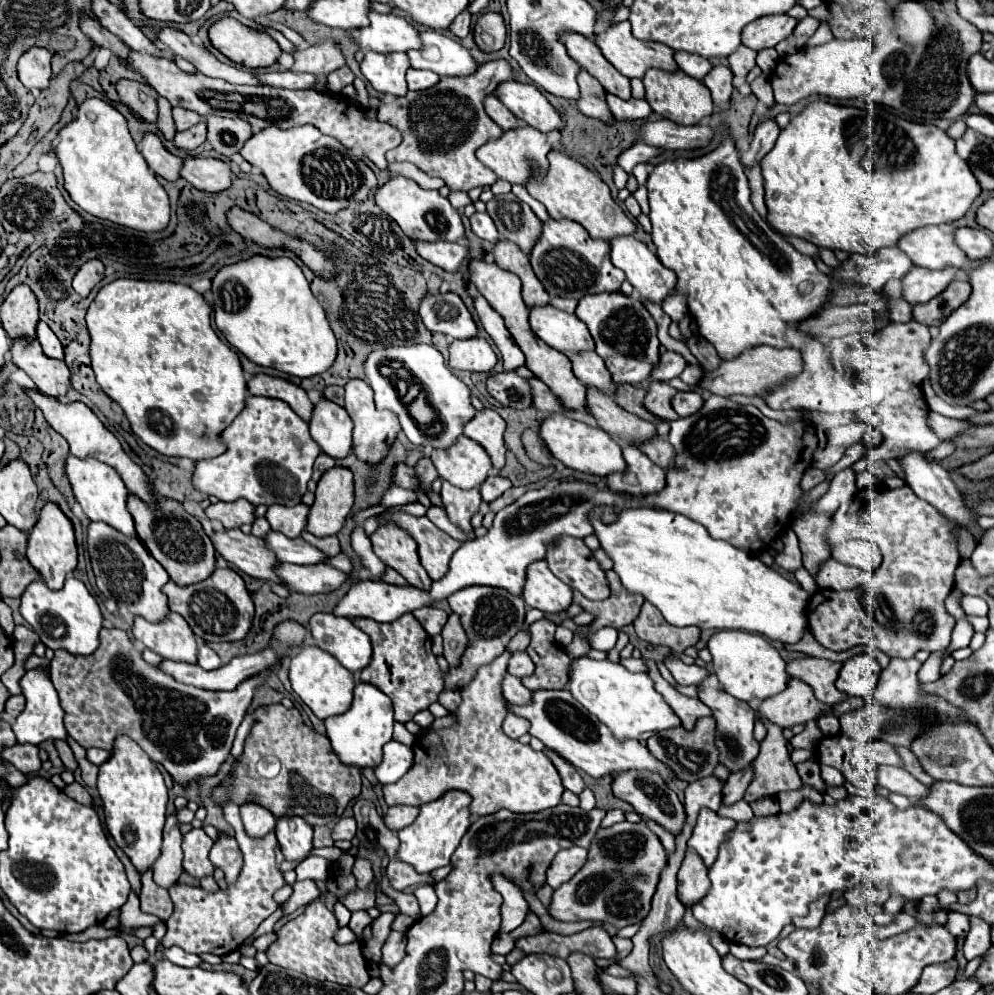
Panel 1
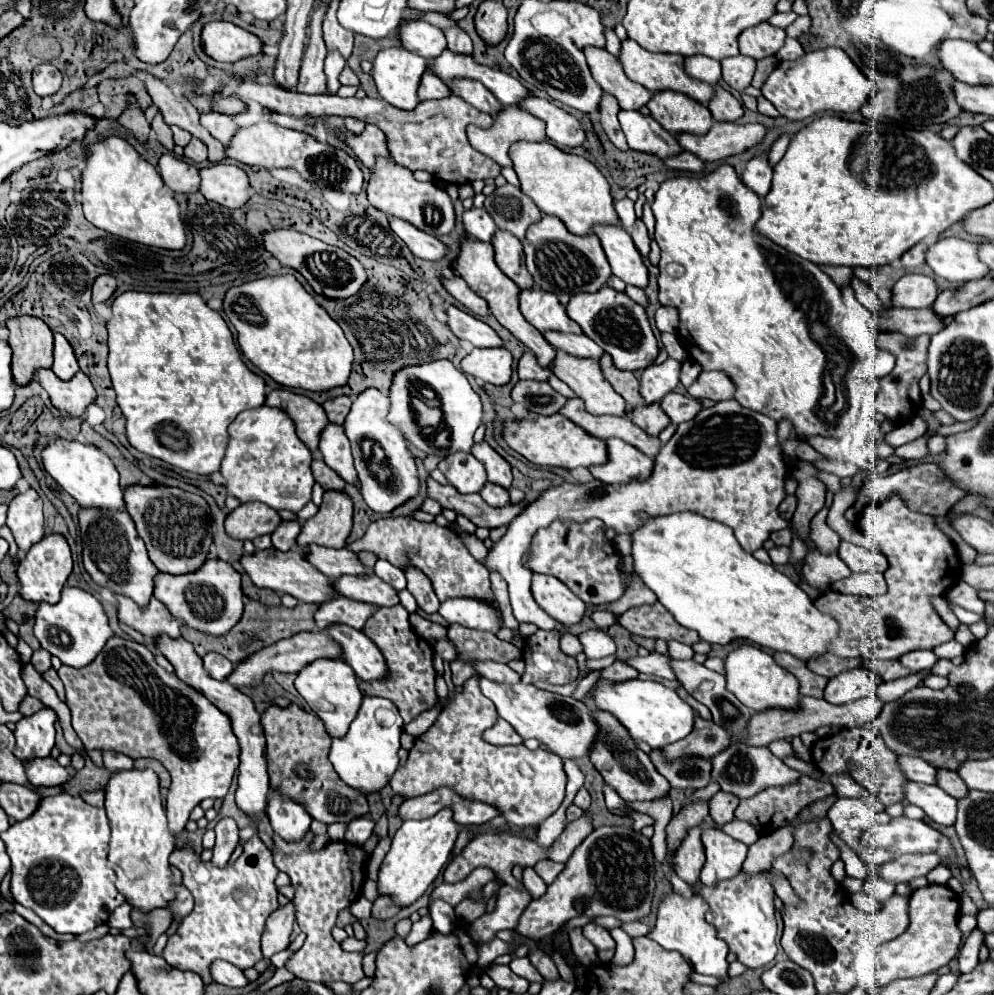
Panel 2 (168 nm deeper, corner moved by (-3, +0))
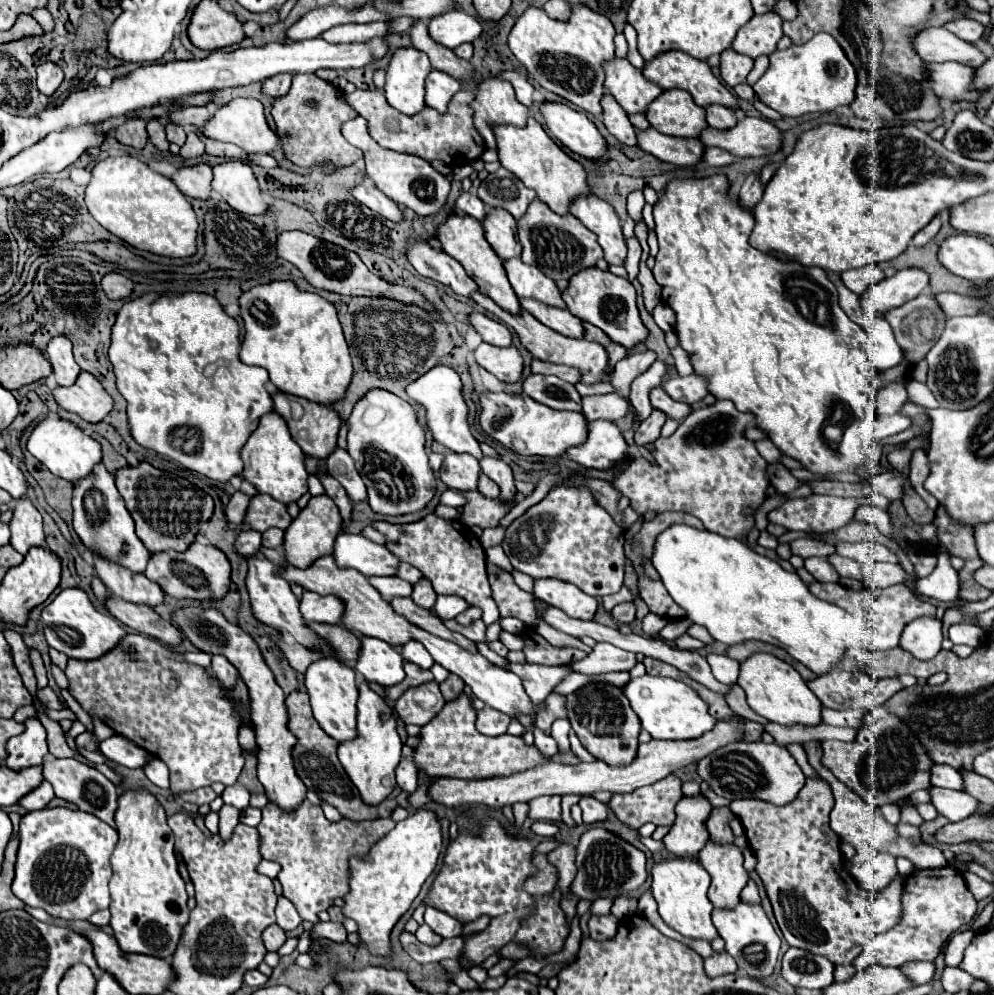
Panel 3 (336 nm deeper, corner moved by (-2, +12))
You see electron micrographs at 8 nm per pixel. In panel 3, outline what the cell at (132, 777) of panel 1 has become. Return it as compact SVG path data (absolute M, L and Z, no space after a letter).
M145 787L127 789L119 795L119 805L115 811L115 825L119 831L119 841L111 855L113 877L111 877L111 927L119 947L125 953L145 953L163 959L171 959L179 943L183 925L189 919L185 881L177 871L177 861L173 855L173 833L167 825L167 815L157 797Z

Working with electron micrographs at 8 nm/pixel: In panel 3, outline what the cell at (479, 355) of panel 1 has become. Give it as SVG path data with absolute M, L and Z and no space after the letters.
M481 343L473 351L473 355L475 355L475 361L483 369L487 369L489 373L493 373L497 379L507 381L507 383L513 383L513 381L521 379L523 359L521 359L519 351L513 345L499 349L497 345Z

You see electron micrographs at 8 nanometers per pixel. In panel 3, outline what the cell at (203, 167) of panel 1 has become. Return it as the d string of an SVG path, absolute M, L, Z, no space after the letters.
M231 159L219 165L213 165L213 191L221 195L235 211L239 213L265 213L267 203L261 199L257 179L249 163Z

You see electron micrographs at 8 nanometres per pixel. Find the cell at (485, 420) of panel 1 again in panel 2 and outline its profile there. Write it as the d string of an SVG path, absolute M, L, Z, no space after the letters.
M482 441L480 445L474 445L472 455L484 465L490 483L496 483L496 485L500 485L504 489L510 489L510 485L512 485L512 469L486 441Z

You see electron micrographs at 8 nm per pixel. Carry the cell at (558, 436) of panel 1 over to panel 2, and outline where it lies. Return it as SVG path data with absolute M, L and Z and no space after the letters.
M528 413L524 419L512 419L504 423L502 437L508 443L508 447L522 457L526 457L534 465L548 465L548 467L590 467L600 465L608 459L606 443L588 435L584 429L580 429L576 423L568 421L564 415L552 415L552 417L540 417L534 413Z

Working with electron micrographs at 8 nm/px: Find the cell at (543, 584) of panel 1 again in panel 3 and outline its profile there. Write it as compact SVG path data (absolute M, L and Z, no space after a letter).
M535 579L533 593L545 603L559 607L561 611L565 611L569 617L575 617L575 619L593 619L597 611L595 597L559 579Z

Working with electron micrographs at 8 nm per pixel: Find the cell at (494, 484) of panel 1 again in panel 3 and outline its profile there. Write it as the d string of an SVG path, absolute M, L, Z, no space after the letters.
M481 473L481 477L479 477L479 491L485 495L485 497L499 497L499 485L495 485L487 475L483 475Z

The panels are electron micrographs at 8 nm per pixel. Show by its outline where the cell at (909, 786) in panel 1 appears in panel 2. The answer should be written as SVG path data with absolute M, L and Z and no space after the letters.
M908 781L906 785L906 799L912 805L918 805L924 809L924 813L938 825L954 825L956 823L956 811L958 801L944 793L936 785L920 785Z

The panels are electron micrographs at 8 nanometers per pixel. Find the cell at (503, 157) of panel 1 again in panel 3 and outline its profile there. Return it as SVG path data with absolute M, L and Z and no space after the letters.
M491 77L479 83L475 101L471 103L475 129L485 139L489 149L495 149L495 125L525 125L529 119L529 107L517 101L513 85L499 77Z

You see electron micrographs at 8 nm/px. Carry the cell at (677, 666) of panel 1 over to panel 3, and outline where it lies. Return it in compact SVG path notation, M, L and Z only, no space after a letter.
M597 643L597 649L593 649L585 659L571 663L571 667L577 673L587 673L587 675L595 675L595 673L609 673L609 671L629 671L637 665L637 655L631 651L623 651L611 643Z

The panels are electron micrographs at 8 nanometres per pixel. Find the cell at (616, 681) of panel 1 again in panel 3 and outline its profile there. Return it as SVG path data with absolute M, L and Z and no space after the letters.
M643 675L631 679L629 685L623 687L623 693L631 703L631 709L637 713L641 727L649 731L653 739L695 739L715 725L715 719L707 711L707 703L683 681Z

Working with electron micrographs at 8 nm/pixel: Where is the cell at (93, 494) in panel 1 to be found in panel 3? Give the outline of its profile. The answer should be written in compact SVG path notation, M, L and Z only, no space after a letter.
M43 419L31 433L27 441L27 449L31 455L35 455L53 475L65 479L65 481L79 481L93 473L93 467L103 463L103 449L101 443L85 435L77 425L65 419Z

